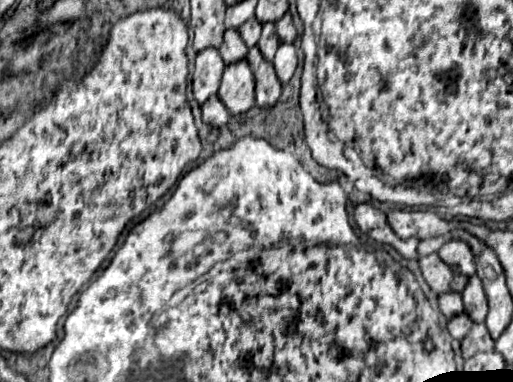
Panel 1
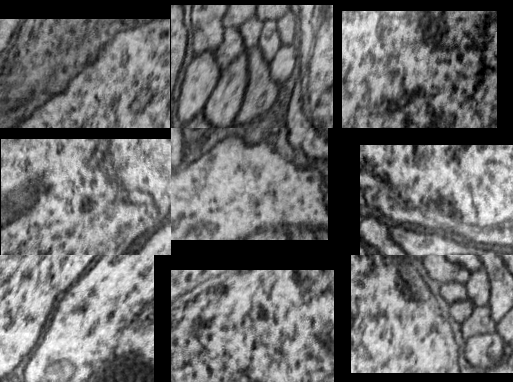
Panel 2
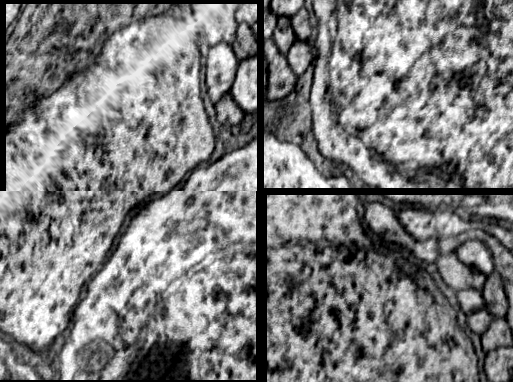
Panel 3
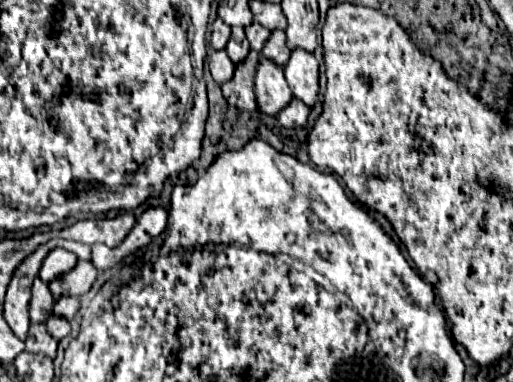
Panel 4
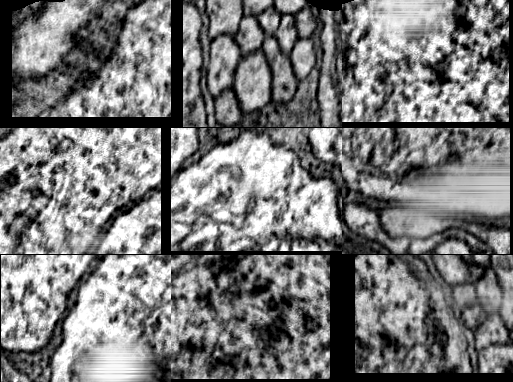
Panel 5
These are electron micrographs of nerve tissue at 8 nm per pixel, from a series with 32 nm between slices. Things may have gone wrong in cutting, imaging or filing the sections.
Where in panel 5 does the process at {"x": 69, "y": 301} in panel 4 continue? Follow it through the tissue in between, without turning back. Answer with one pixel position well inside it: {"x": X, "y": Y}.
{"x": 465, "y": 295}

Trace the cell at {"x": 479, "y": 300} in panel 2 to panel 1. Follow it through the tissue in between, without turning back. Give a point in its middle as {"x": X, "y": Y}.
{"x": 475, "y": 300}

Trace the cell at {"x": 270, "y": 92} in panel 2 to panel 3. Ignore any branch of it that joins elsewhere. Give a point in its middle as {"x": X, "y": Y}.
{"x": 281, "y": 81}

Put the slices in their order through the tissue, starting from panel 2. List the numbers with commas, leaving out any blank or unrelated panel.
2, 4, 3, 1, 5

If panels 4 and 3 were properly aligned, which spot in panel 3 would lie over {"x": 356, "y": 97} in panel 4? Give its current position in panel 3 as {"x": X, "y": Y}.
{"x": 169, "y": 92}

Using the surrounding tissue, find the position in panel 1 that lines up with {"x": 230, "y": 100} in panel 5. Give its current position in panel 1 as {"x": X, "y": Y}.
{"x": 216, "y": 104}

